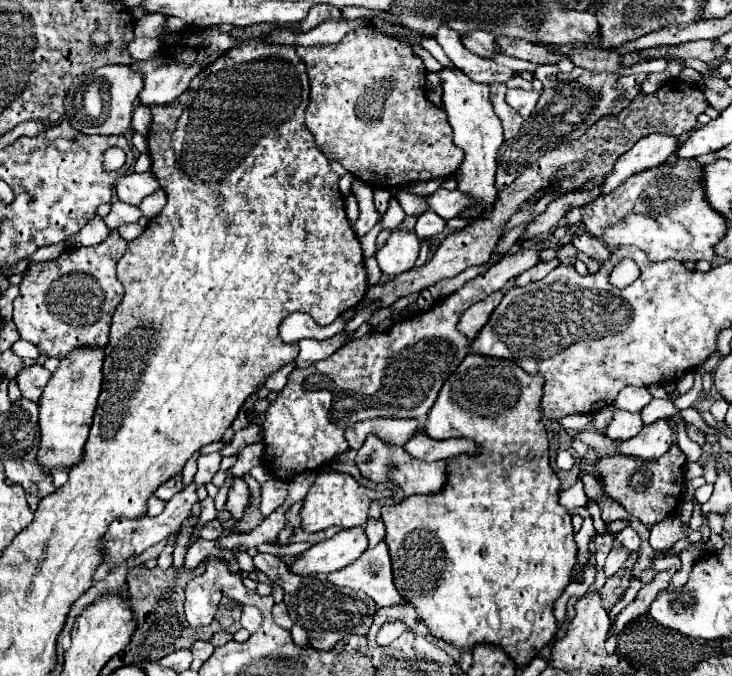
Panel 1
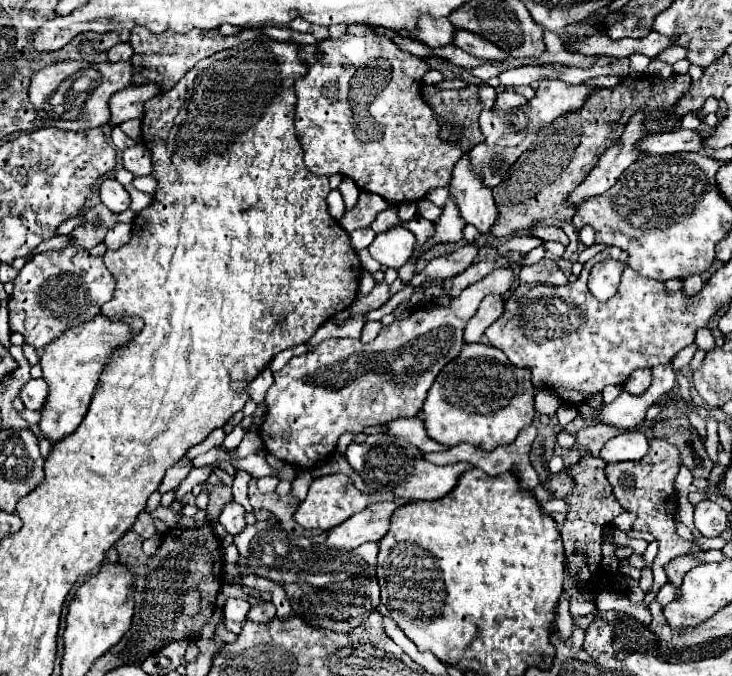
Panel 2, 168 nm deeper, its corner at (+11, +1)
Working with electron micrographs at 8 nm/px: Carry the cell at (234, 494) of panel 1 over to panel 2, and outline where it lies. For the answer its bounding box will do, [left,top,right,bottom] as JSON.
[219,503,245,535]

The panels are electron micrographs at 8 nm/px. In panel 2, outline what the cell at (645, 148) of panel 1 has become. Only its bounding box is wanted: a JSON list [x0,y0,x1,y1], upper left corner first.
[641,127,703,155]

